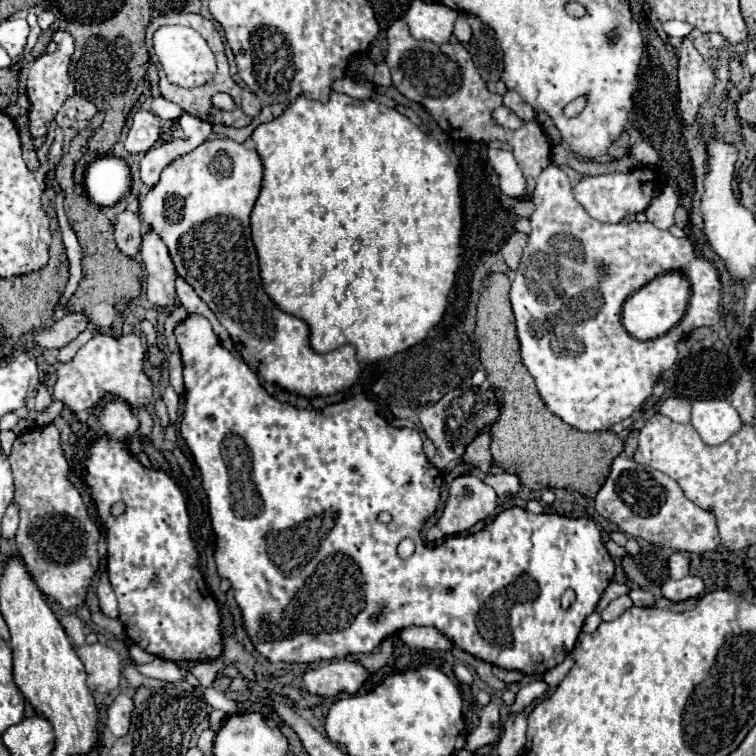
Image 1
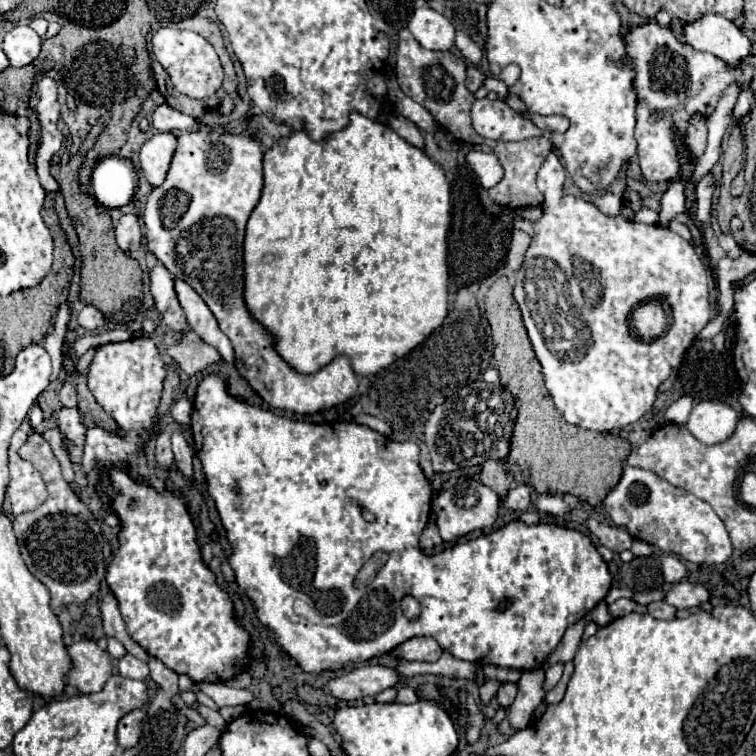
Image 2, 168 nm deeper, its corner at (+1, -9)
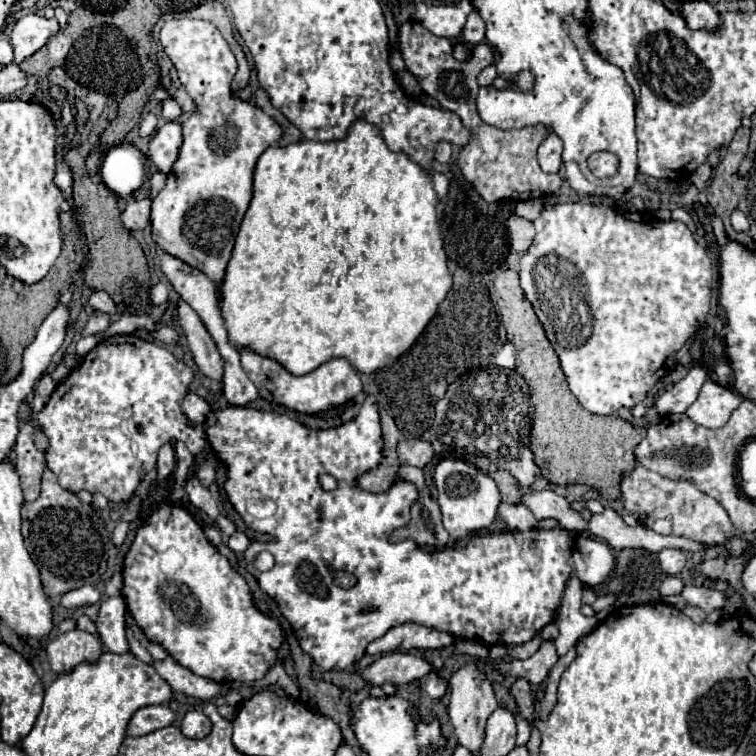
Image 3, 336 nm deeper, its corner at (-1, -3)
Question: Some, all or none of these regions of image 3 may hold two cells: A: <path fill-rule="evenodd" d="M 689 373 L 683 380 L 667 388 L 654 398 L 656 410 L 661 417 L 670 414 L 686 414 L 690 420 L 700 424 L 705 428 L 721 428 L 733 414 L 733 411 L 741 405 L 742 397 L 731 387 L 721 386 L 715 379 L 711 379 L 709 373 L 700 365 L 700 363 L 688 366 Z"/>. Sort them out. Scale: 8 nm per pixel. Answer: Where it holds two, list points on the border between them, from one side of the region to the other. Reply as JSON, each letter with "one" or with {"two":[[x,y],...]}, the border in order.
{"A":{"two":[[709,378],[702,384],[696,398],[684,413]]}}

